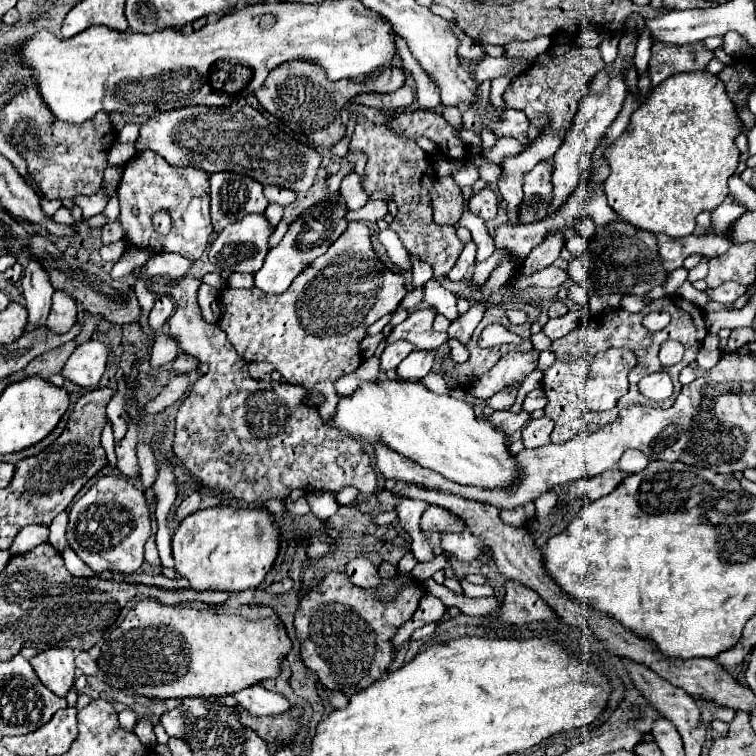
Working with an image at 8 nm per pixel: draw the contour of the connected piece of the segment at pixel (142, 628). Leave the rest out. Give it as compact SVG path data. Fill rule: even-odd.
M154 600L138 602L124 618L124 622L104 640L98 662L100 672L112 688L126 690L134 696L146 698L224 698L266 678L278 676L278 662L292 648L290 638L276 612L266 606L240 608L208 608L204 604L176 604L164 606Z

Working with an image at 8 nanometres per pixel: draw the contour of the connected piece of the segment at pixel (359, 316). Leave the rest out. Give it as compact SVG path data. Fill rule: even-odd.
M350 222L344 234L328 248L326 254L316 258L284 294L268 296L258 288L234 290L224 288L220 298L226 304L226 314L220 318L220 328L226 332L228 342L236 348L238 356L246 362L270 362L282 374L288 384L302 386L304 390L316 390L324 394L324 406L320 406L320 416L324 420L332 418L336 408L336 380L344 374L354 372L362 364L362 354L358 350L360 340L366 336L366 328L380 320L384 314L392 312L404 298L404 278L388 270L372 250L370 232L364 222Z

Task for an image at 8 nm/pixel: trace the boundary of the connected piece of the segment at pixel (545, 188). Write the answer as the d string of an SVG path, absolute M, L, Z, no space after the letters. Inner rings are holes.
M548 162L536 164L532 172L524 176L524 200L518 206L518 222L530 224L548 216L548 204L552 202L552 166Z

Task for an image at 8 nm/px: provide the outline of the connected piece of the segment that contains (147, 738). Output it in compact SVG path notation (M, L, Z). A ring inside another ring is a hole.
M138 720L138 724L134 726L134 734L142 740L144 746L146 746L146 744L148 744L148 748L154 748L154 746L156 746L156 736L154 736L154 732L152 732L150 720Z

